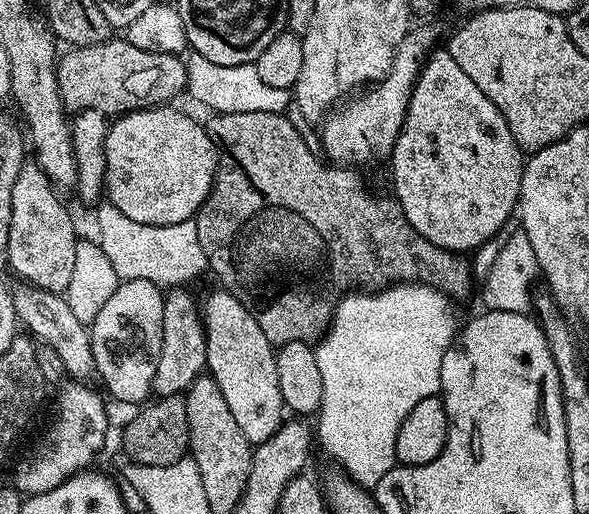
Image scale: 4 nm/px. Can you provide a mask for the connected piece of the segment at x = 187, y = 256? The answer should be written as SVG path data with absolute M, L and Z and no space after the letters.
M103 203L95 213L95 225L99 228L97 240L101 251L105 251L120 281L145 279L160 287L179 287L182 281L191 281L208 268L207 257L198 243L194 220L172 225L142 225L121 215L117 207Z

